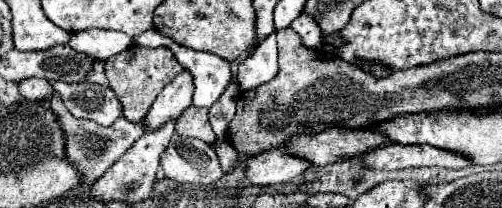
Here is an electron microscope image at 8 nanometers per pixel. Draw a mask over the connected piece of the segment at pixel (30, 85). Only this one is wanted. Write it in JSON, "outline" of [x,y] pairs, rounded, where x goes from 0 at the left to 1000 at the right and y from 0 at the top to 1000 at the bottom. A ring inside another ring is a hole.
{"outline":[[[56,375],[48,394],[36,404],[40,413],[40,452],[52,481],[100,481],[108,452],[108,423],[96,385],[80,385],[80,375]]]}

